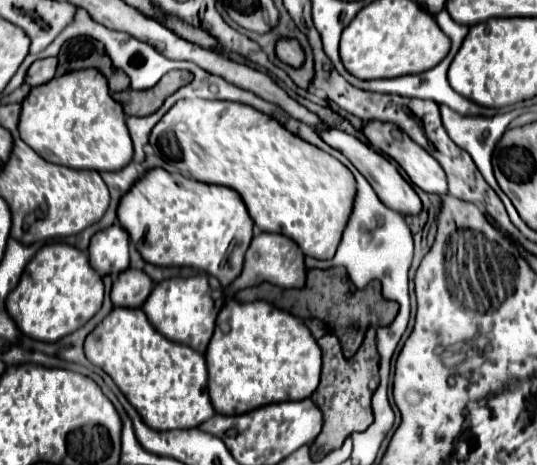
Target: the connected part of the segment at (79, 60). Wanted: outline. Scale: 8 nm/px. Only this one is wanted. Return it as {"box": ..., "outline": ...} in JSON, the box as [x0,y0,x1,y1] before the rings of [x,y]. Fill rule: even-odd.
{"box":[58,37,130,91],"outline":[[[76,37],[68,41],[58,55],[58,75],[66,75],[70,71],[94,67],[106,75],[112,91],[124,91],[130,85],[126,73],[116,69],[110,57],[104,51],[104,45],[90,37]]]}

